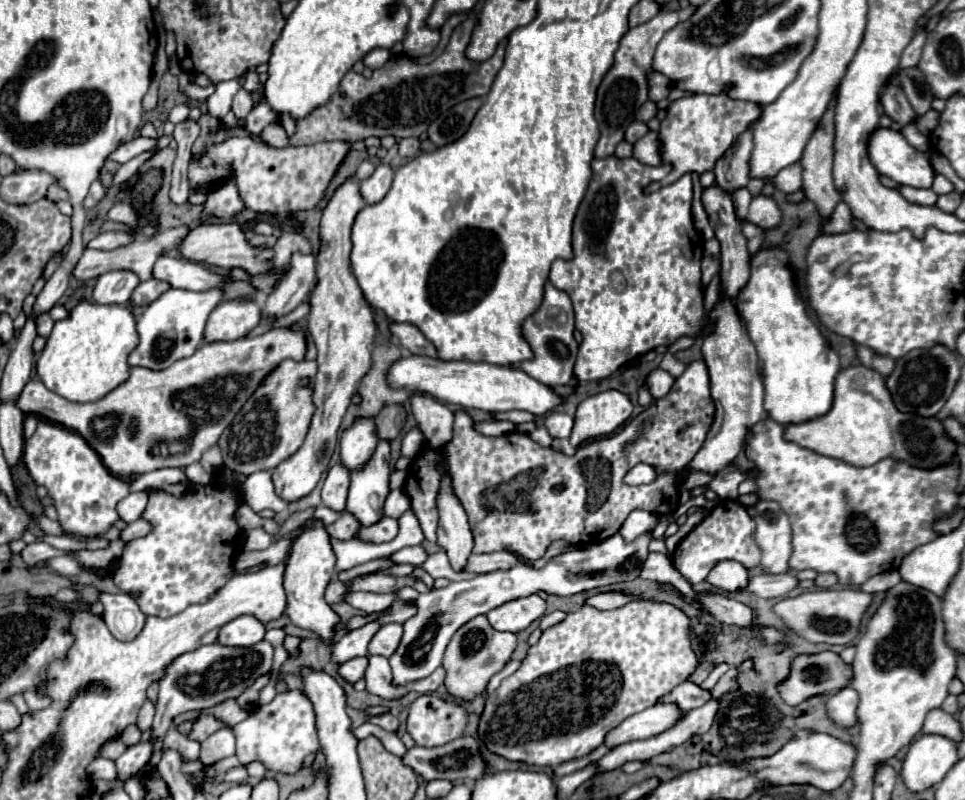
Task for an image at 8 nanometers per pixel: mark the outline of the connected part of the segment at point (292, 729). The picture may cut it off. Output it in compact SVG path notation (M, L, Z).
M298 689L278 693L254 715L234 725L234 737L236 737L236 757L240 765L246 767L248 763L260 761L268 771L280 771L288 775L294 775L302 767L306 755L318 751L316 715L310 699Z

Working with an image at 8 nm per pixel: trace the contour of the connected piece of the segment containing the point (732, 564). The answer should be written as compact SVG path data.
M720 561L708 575L708 583L716 589L716 591L724 591L724 593L734 593L740 591L748 585L750 579L750 571L744 569L744 565L740 565L738 561Z

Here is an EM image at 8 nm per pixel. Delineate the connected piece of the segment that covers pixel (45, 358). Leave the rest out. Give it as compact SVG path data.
M80 301L66 319L56 321L36 363L42 383L68 401L98 401L128 377L128 353L136 349L136 321L128 305L98 305Z

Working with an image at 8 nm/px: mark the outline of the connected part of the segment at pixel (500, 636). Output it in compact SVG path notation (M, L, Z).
M484 615L462 625L454 633L452 641L448 643L444 661L442 661L442 667L446 669L444 685L446 685L448 695L452 699L462 699L462 701L472 701L478 695L482 695L486 691L486 685L492 679L492 675L500 673L504 669L504 665L510 661L516 645L518 645L518 639L514 633L494 631Z

